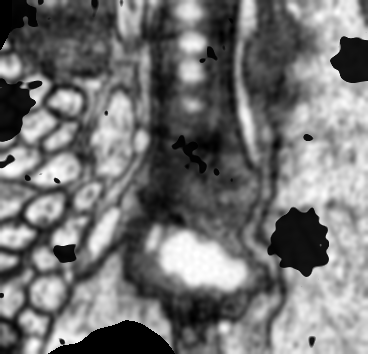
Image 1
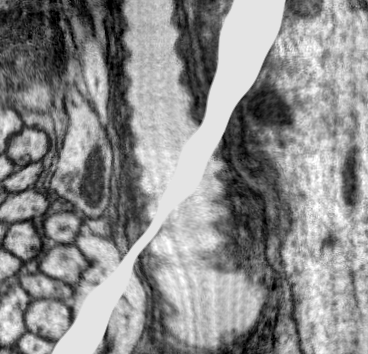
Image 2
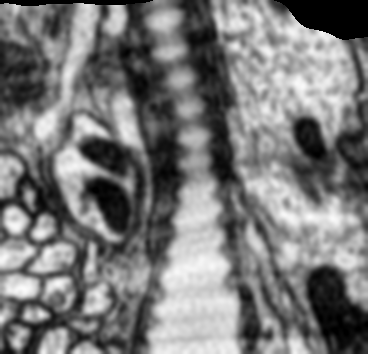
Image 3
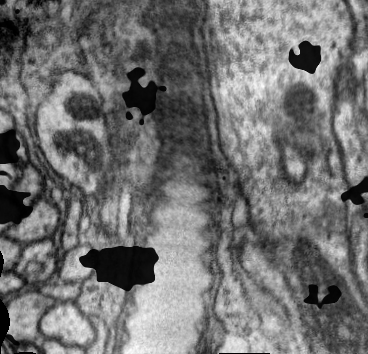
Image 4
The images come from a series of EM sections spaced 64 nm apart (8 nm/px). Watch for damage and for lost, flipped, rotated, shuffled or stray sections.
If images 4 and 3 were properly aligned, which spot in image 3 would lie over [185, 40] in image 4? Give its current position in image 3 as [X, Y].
[187, 64]

